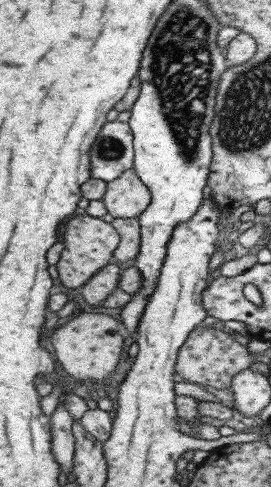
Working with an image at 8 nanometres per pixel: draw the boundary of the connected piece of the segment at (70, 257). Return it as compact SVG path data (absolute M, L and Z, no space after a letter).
M84 214L72 217L66 223L64 242L66 242L66 249L58 264L60 278L67 287L78 289L92 282L92 279L110 264L114 249L117 249L118 243L121 243L121 234L112 223L103 221L101 217Z

